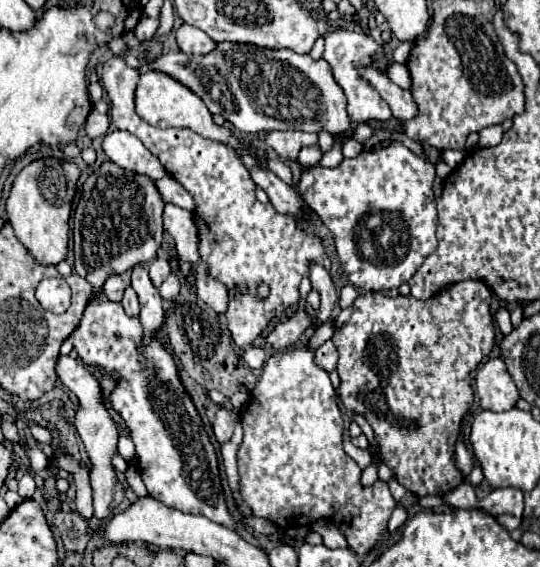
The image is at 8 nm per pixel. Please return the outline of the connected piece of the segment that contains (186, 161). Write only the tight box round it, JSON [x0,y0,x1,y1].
[101,57,331,345]

